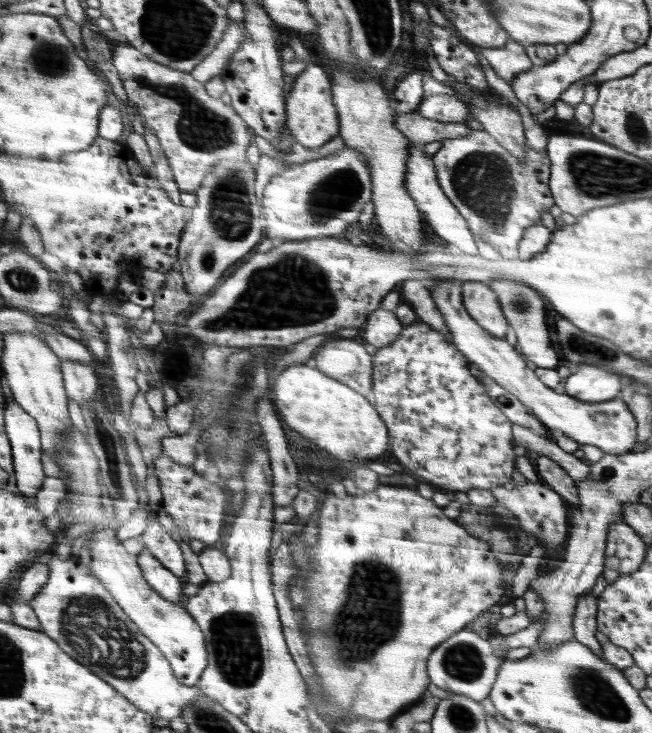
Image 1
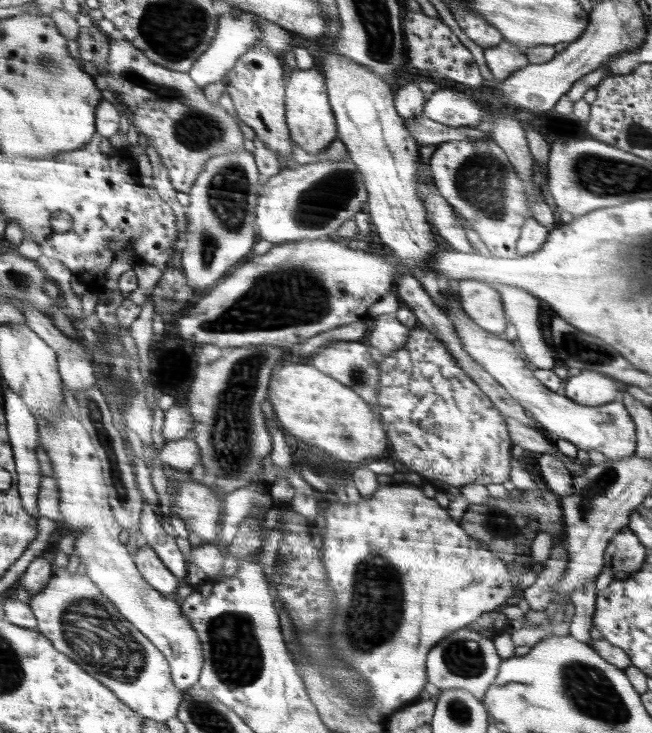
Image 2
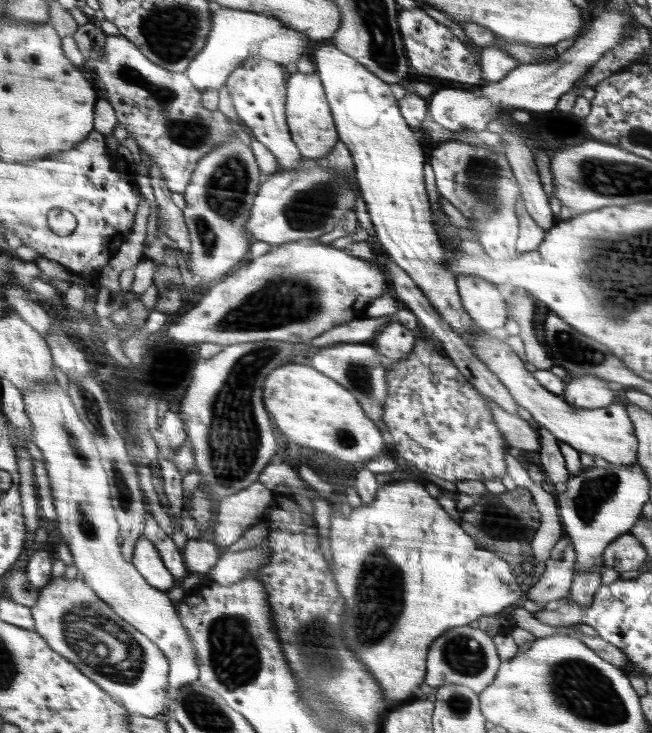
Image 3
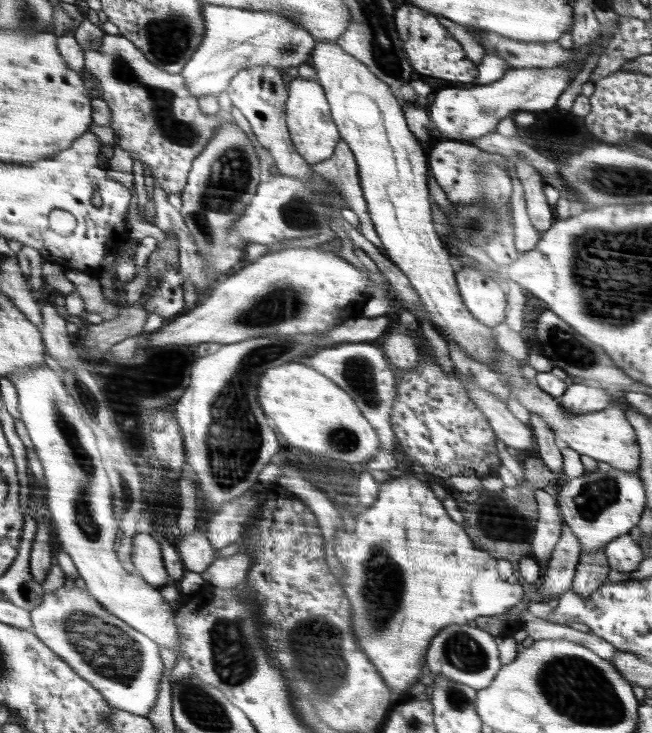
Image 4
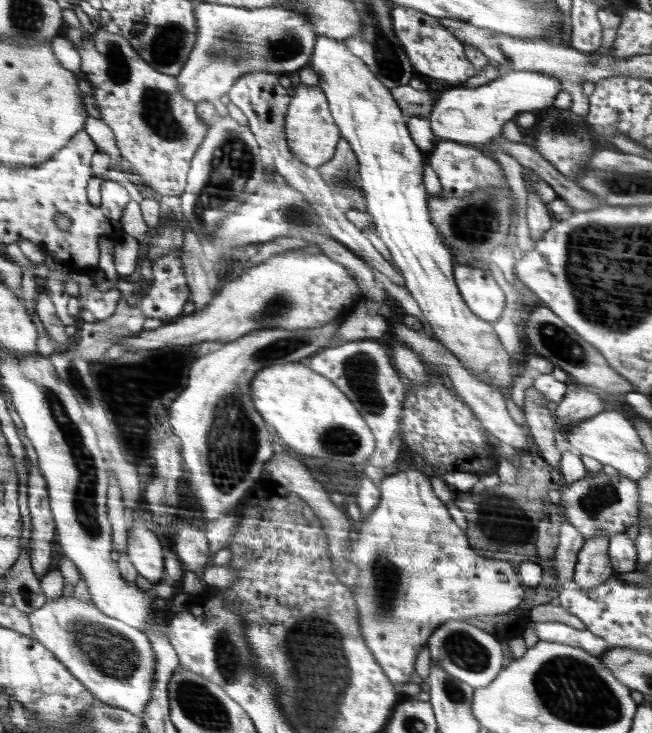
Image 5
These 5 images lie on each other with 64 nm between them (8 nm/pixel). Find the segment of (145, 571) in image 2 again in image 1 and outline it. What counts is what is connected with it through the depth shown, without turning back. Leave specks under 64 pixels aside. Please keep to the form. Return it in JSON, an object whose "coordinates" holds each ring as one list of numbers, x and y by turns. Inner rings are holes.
{"coordinates":[[145,550,139,556,139,566,143,568,143,576,147,578,147,584,155,588,163,598,175,604,187,604,189,596,183,594,183,588,187,586,185,578,179,578,171,570,167,570,149,550]]}

